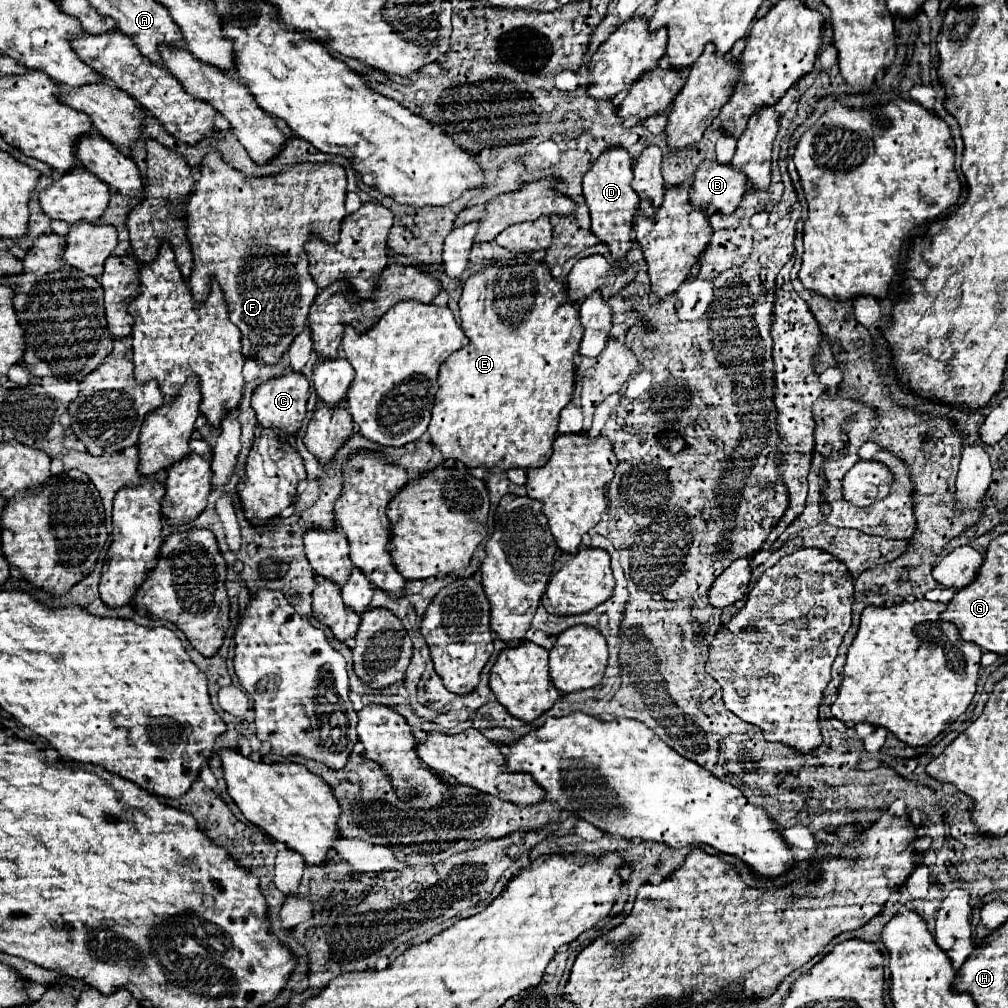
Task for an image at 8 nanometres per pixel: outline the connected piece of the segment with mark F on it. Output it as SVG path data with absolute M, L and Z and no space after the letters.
M210 150L198 170L198 182L190 194L186 208L186 236L194 254L194 270L188 280L196 302L204 302L210 292L210 278L214 278L226 298L230 320L242 332L244 358L262 360L264 364L278 364L282 354L290 348L294 338L308 326L308 310L318 294L318 286L308 272L304 258L304 242L310 234L324 242L338 242L340 224L346 216L346 172L336 164L294 164L286 172L270 178L244 178L242 172L226 164L220 152Z

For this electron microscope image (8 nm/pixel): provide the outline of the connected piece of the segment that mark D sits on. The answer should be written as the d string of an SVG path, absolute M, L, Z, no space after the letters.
M624 148L606 150L594 166L584 174L584 198L592 214L590 230L608 244L614 260L624 260L626 252L632 248L632 226L638 210L638 194L632 190L632 158Z

